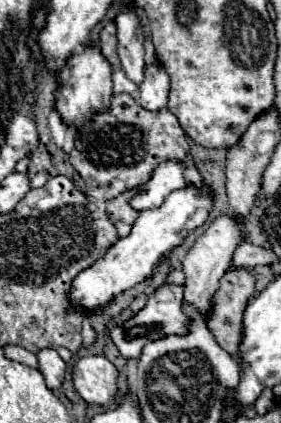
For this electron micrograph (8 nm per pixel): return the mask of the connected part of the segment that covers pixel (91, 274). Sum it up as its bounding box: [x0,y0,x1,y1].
[70,183,214,311]

